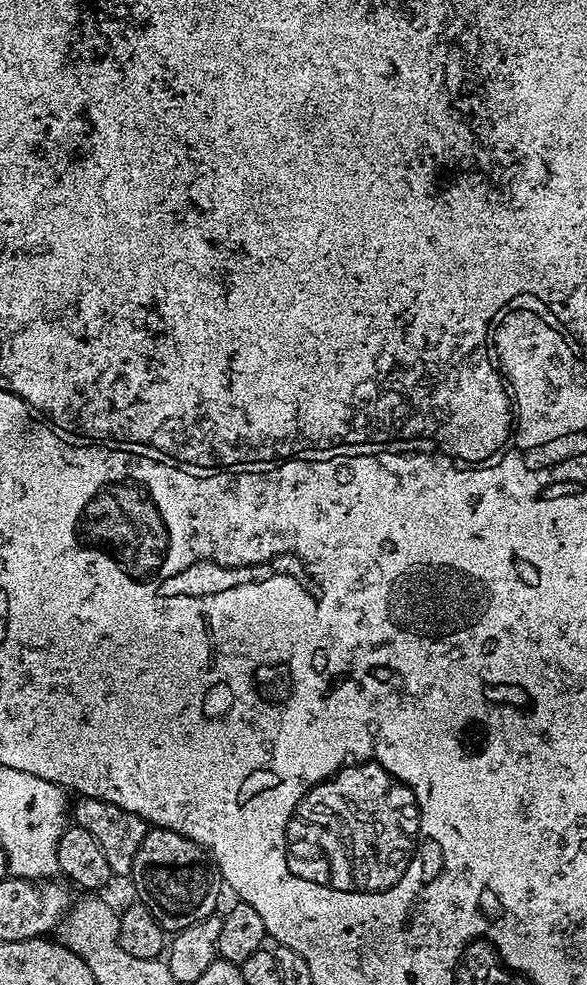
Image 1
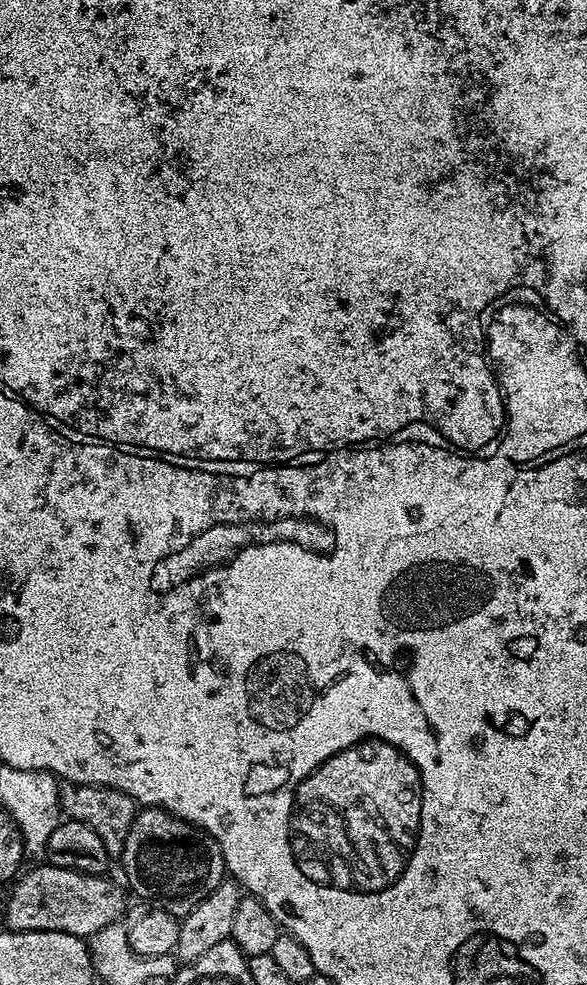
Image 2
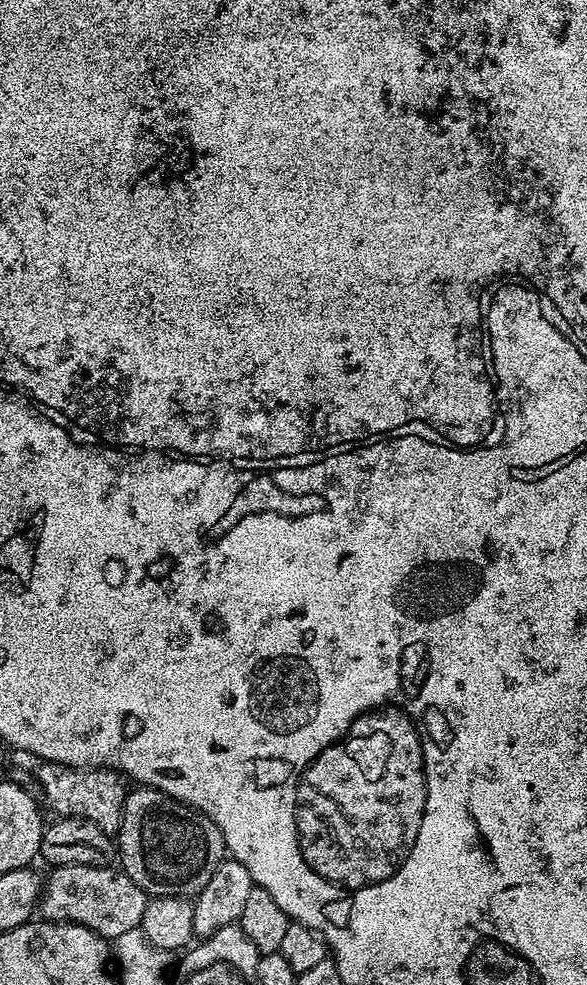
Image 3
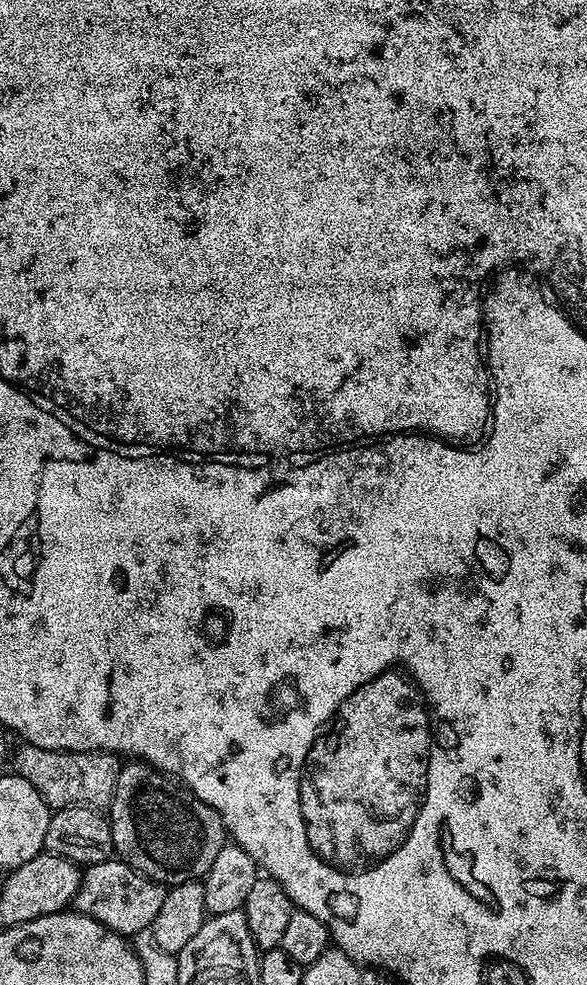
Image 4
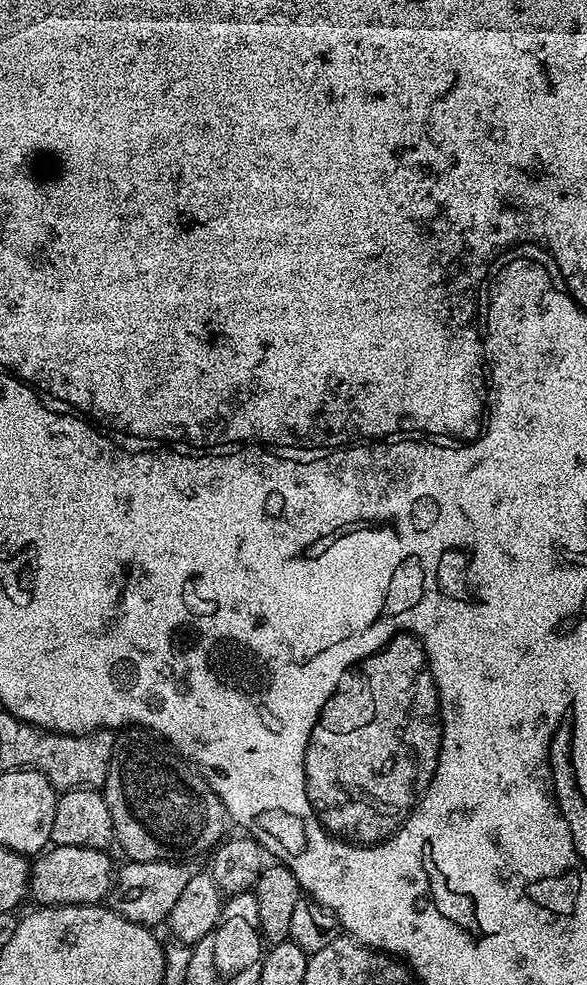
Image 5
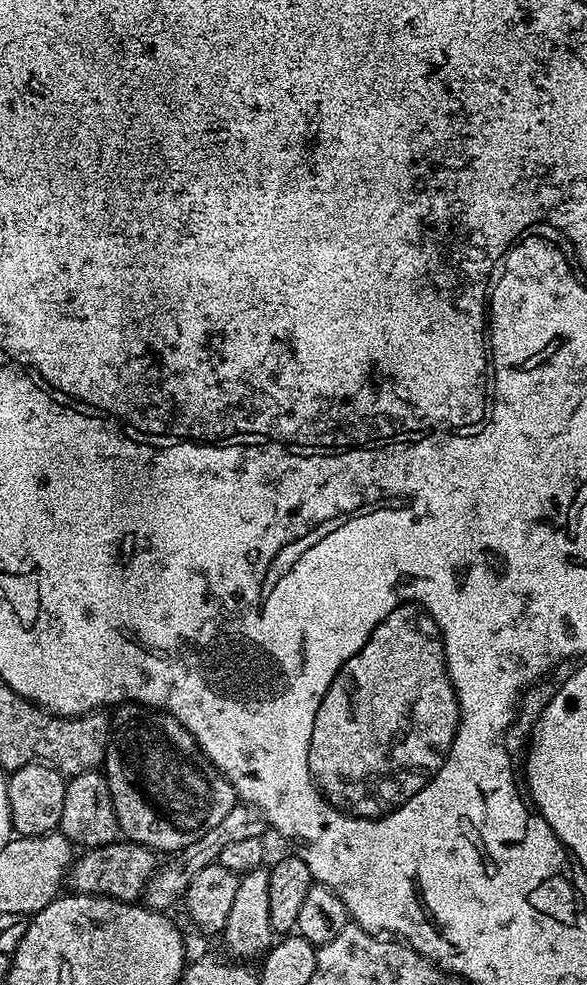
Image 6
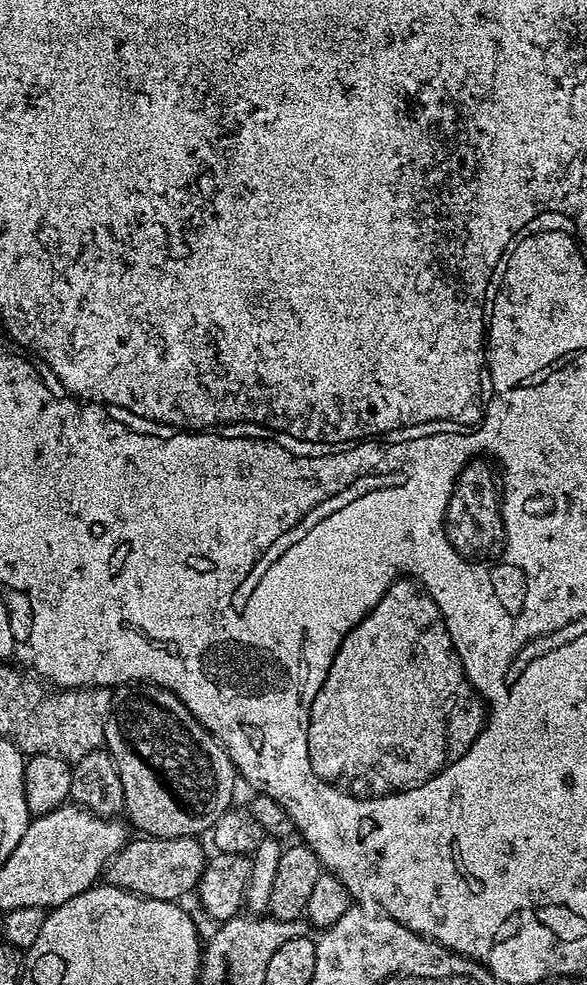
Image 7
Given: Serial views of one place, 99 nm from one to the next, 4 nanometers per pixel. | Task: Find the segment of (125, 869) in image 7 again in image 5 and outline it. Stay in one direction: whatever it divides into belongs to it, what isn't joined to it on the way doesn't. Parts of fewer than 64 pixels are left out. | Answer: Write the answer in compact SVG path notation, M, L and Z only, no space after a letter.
M86 846L49 847L31 861L28 891L40 906L56 908L59 904L98 904L112 891L114 867L107 851Z

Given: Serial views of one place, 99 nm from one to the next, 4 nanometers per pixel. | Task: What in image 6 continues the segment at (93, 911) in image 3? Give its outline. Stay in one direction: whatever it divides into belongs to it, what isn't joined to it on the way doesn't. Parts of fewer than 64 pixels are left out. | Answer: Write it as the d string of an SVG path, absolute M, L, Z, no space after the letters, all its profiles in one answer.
M237 802L230 810L230 814L226 814L226 818L222 818L222 822L218 822L218 826L214 826L214 830L208 831L201 840L186 846L181 852L165 859L168 860L165 864L163 861L157 867L156 873L148 879L148 885L144 888L143 903L147 907L157 910L169 910L168 908L174 907L175 904L177 907L183 901L186 890L190 886L190 878L194 878L194 874L198 874L198 870L202 870L202 866L217 863L222 849L229 842L242 842L245 838L261 838L268 831L268 821L257 808L252 807L251 804Z

